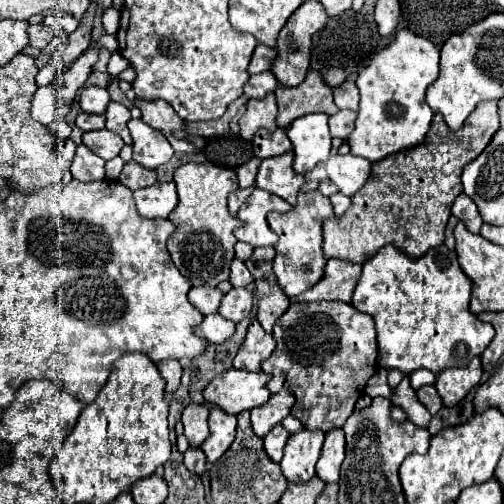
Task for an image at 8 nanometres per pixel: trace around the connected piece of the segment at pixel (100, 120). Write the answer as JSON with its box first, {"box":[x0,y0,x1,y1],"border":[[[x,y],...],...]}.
{"box":[76,113,104,131],"border":[[[78,113],[76,125],[82,131],[94,131],[94,129],[104,129],[104,115],[92,115],[92,113]]]}

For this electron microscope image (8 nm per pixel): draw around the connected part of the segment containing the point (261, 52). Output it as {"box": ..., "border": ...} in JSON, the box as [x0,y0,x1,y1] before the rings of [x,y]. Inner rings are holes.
{"box":[248,43,276,75],"border":[[[258,43],[256,49],[254,49],[254,53],[252,53],[252,61],[250,61],[250,65],[248,65],[250,75],[256,75],[256,73],[260,73],[260,71],[268,71],[274,55],[276,55],[276,51],[274,51],[272,47],[266,47],[266,45]]]}

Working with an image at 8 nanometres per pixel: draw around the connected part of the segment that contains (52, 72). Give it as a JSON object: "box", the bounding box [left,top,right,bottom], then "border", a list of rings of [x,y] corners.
{"box":[36,65,58,85],"border":[[[46,65],[46,67],[42,67],[42,69],[38,71],[36,83],[38,83],[38,85],[50,85],[56,75],[58,75],[58,69],[52,67],[52,65]]]}

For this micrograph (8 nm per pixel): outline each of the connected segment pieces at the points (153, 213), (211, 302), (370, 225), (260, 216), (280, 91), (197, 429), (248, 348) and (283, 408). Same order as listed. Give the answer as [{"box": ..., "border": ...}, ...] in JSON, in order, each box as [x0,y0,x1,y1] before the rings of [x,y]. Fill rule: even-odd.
[{"box":[134,183,178,219],"border":[[[154,183],[152,187],[138,189],[134,193],[136,209],[146,219],[168,217],[170,211],[178,205],[178,195],[174,183]]]},{"box":[190,287,222,315],"border":[[[200,287],[200,289],[192,289],[190,291],[190,301],[198,307],[198,311],[202,315],[208,313],[216,313],[218,305],[222,299],[222,291],[220,289],[208,289],[208,287]]]},{"box":[324,101,498,263],"border":[[[496,101],[478,103],[458,131],[450,131],[442,115],[436,113],[420,145],[372,163],[366,185],[352,195],[352,207],[344,215],[324,221],[324,255],[364,263],[388,243],[412,257],[438,247],[444,241],[450,207],[462,193],[462,167],[484,151],[498,129]]]},{"box":[234,189,292,247],"border":[[[254,189],[252,195],[246,199],[246,203],[240,207],[238,217],[244,221],[240,229],[234,231],[238,241],[246,241],[252,247],[262,247],[262,245],[274,245],[278,241],[278,235],[270,231],[266,223],[266,215],[270,211],[290,211],[292,205],[278,195]]]},{"box":[276,71,338,129],"border":[[[308,71],[304,83],[294,89],[278,87],[276,91],[278,103],[278,127],[286,129],[296,117],[308,113],[326,113],[332,115],[338,111],[332,99],[332,87],[324,83],[320,71]]]},{"box":[182,403,210,447],"border":[[[190,403],[182,411],[182,423],[184,423],[184,435],[190,443],[190,447],[200,447],[204,439],[208,437],[208,415],[210,409],[206,405]]]},{"box":[234,319,276,371],"border":[[[252,319],[246,339],[234,357],[234,367],[246,369],[246,371],[260,371],[260,363],[270,357],[274,347],[276,347],[276,343],[274,343],[272,335],[268,335],[260,327],[260,323],[256,319]]]},{"box":[252,389,294,437],"border":[[[282,389],[276,395],[270,395],[268,403],[252,409],[252,429],[258,437],[264,437],[274,425],[278,425],[286,415],[290,415],[290,409],[294,405],[294,395],[286,389]]]}]

